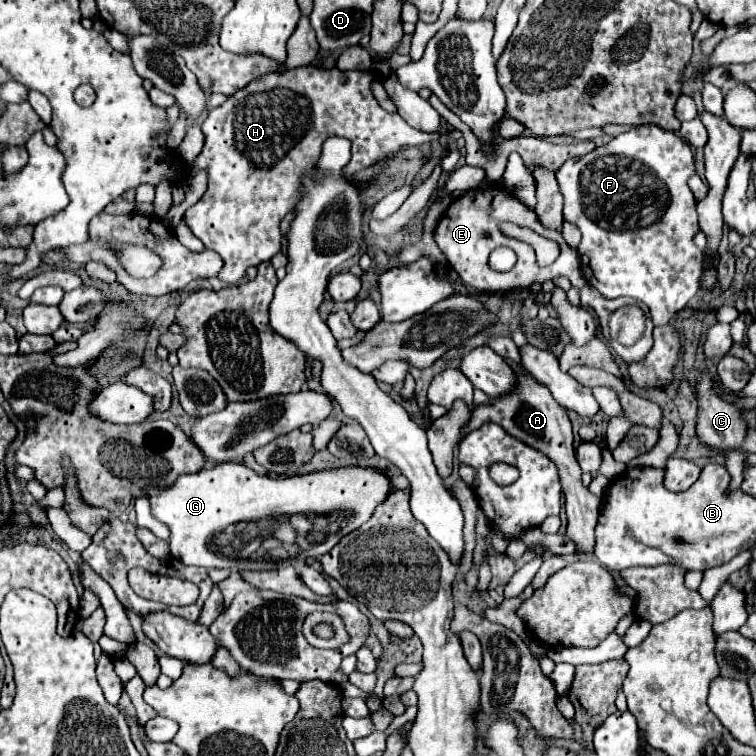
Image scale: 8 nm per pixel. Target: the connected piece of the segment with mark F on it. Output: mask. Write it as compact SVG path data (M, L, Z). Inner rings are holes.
M656 124L630 128L590 154L570 158L556 172L564 196L564 218L582 232L578 254L584 278L606 298L628 296L642 302L650 310L654 326L668 324L670 316L680 312L698 292L704 252L692 244L692 236L698 232L696 198L686 184L692 174L694 154L690 146L674 132Z

